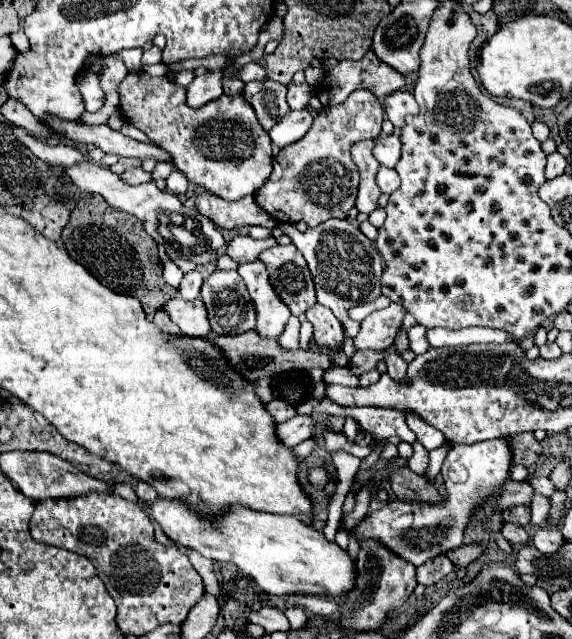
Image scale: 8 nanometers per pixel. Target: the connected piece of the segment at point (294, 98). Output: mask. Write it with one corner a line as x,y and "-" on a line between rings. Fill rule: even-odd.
308,83
304,85
288,85
288,105
292,109
306,109
308,101
312,97
312,87

